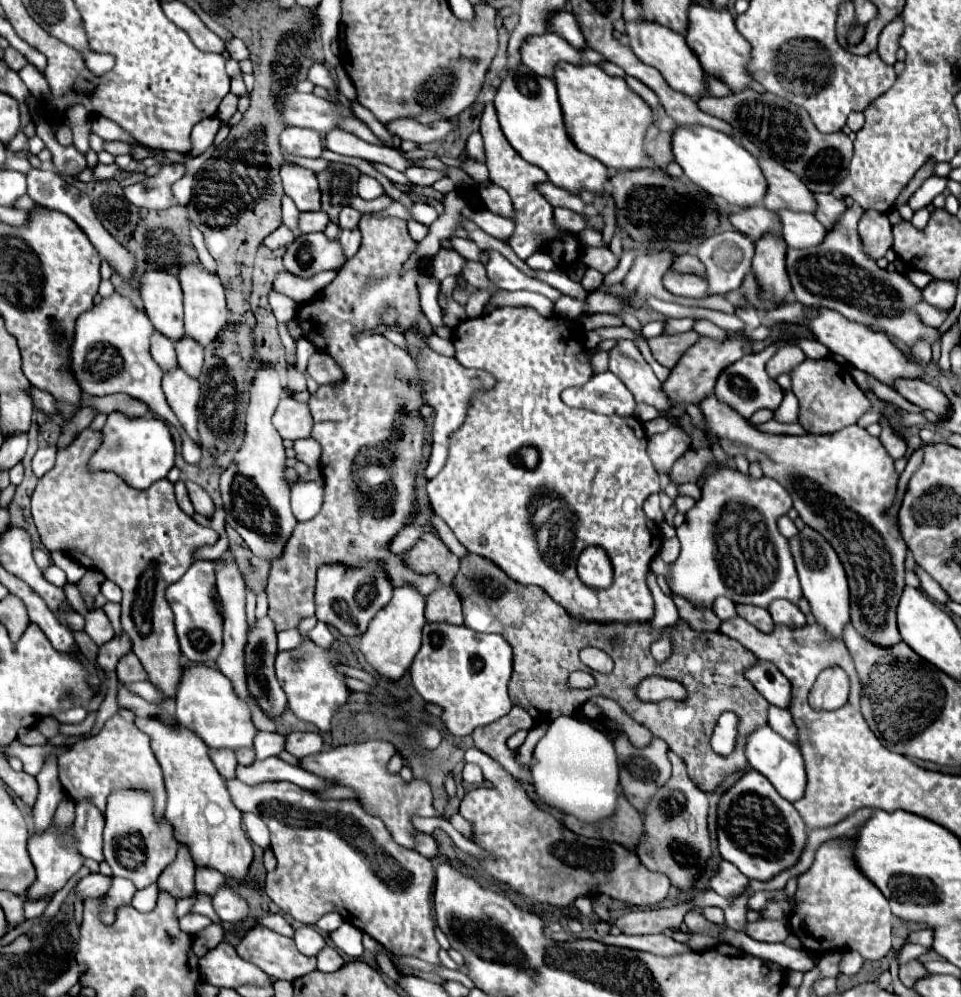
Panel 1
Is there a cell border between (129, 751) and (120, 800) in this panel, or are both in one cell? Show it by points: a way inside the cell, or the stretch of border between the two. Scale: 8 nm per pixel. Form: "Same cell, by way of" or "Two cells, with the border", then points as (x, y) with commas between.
Two cells, with the border (105, 816), (108, 798), (116, 790), (139, 790), (148, 793), (150, 798), (153, 798), (154, 818), (158, 822), (164, 818)

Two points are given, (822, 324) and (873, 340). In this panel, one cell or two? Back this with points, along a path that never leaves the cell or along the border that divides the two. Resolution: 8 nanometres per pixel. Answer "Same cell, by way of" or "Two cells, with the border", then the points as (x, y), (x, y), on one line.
Same cell, by way of (848, 330)

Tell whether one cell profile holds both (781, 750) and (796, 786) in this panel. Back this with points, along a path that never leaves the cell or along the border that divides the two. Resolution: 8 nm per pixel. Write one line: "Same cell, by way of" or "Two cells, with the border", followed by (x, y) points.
Same cell, by way of (791, 766)

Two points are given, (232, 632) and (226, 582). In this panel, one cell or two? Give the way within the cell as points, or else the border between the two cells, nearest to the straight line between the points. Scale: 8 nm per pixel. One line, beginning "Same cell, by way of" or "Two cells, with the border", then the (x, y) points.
Same cell, by way of (234, 608)

